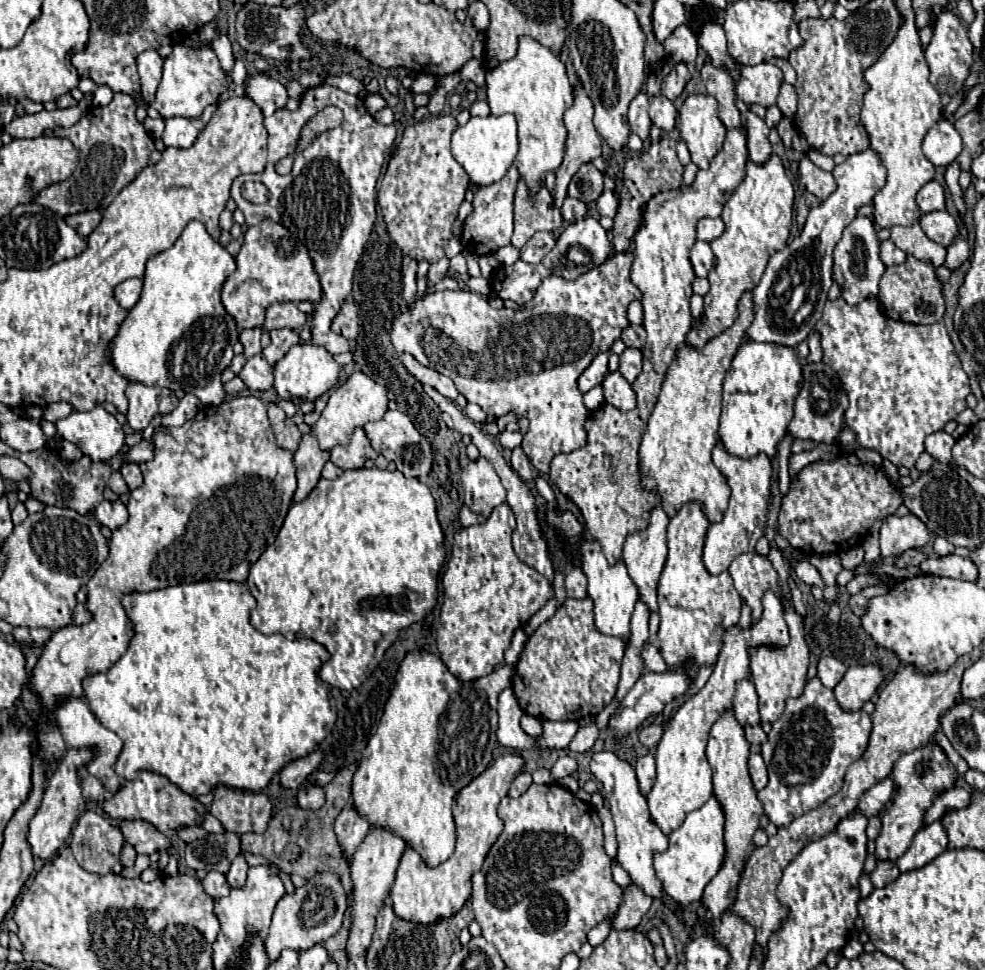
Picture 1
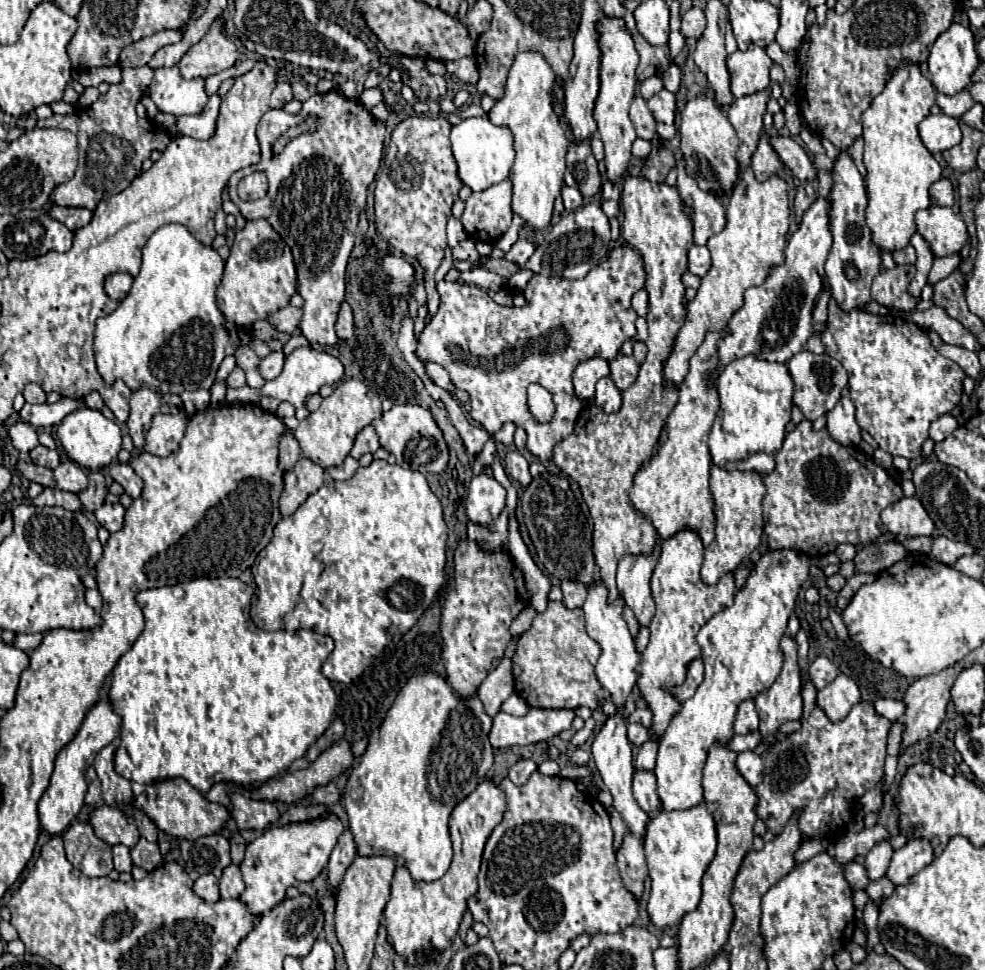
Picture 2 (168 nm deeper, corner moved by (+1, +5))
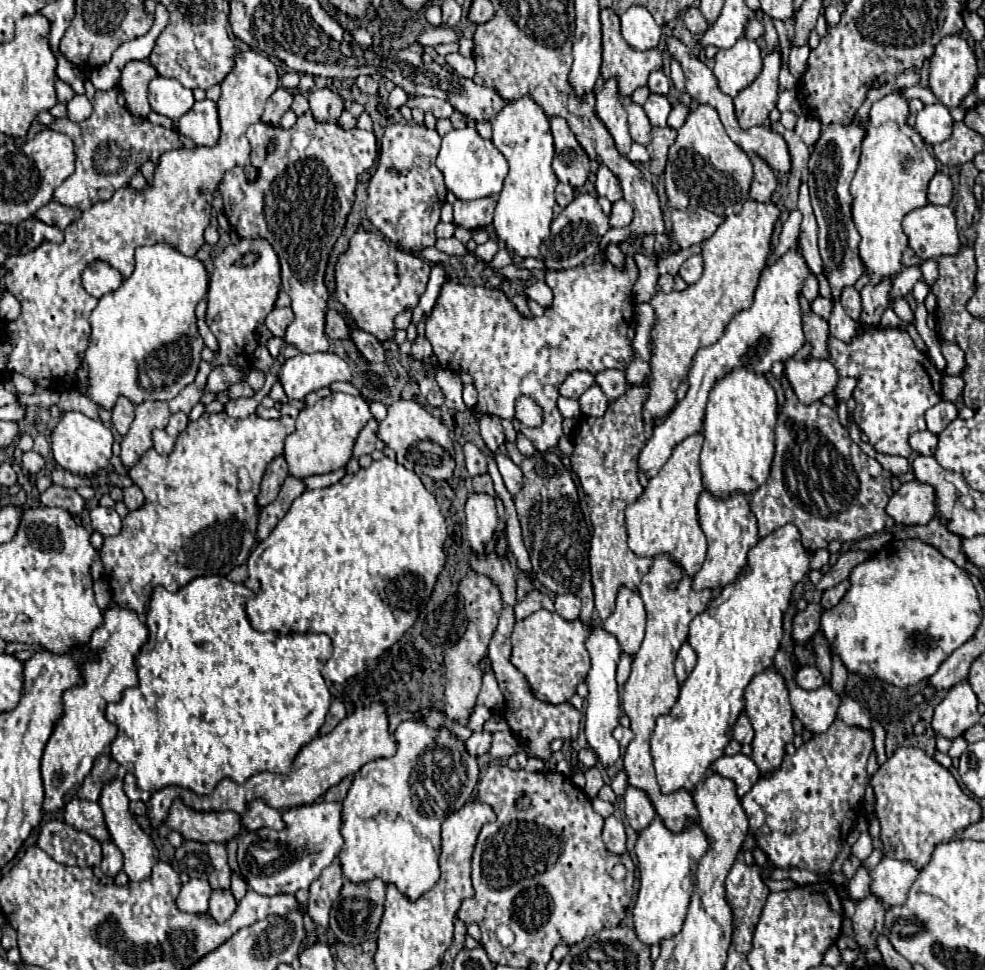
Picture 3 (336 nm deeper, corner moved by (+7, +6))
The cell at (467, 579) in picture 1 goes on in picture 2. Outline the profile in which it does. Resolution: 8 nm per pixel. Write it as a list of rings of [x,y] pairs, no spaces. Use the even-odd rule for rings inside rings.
[[[462,540],[454,550],[454,588],[448,592],[440,614],[442,632],[442,660],[446,666],[446,680],[456,694],[472,696],[482,680],[488,676],[492,662],[504,656],[504,648],[512,640],[508,632],[512,620],[528,606],[528,592],[524,576],[514,568],[514,560],[506,550],[492,554],[480,548],[478,542]]]

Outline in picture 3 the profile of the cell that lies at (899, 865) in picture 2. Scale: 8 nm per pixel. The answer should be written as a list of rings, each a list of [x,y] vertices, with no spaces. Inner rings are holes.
[[[884,857],[870,871],[870,877],[872,877],[870,893],[874,893],[874,897],[882,897],[882,905],[890,909],[894,905],[906,903],[906,893],[910,891],[910,885],[916,881],[918,871],[910,861]]]

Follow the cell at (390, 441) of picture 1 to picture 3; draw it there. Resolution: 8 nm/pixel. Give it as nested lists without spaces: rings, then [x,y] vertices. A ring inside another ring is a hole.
[[[396,401],[388,407],[388,417],[378,425],[378,437],[396,451],[398,463],[416,473],[424,473],[434,481],[446,481],[454,475],[454,443],[448,435],[448,427],[428,413],[416,401]]]

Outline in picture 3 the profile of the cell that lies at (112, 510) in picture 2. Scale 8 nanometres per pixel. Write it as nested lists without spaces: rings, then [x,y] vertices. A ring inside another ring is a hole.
[[[96,507],[90,511],[90,521],[94,531],[102,533],[104,537],[110,535],[118,535],[122,531],[122,519],[116,513],[116,509],[108,509],[108,507]]]

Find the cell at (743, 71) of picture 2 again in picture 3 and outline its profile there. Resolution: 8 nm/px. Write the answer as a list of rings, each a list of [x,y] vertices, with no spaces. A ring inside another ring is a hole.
[[[740,37],[730,49],[720,49],[714,57],[714,77],[722,93],[736,97],[762,69],[762,55],[756,41]]]

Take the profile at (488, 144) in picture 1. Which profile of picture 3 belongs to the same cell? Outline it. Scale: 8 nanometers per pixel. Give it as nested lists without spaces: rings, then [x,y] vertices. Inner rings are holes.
[[[464,127],[464,129],[454,129],[442,139],[442,149],[436,157],[436,167],[444,175],[444,183],[448,191],[452,191],[458,199],[470,201],[470,199],[482,199],[482,197],[492,197],[502,191],[504,177],[508,173],[508,161],[494,149],[492,141],[482,139],[474,127]]]

